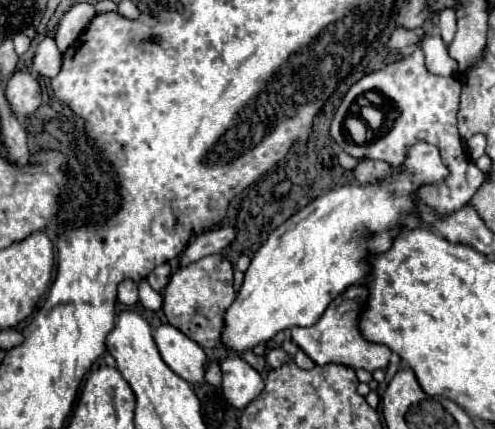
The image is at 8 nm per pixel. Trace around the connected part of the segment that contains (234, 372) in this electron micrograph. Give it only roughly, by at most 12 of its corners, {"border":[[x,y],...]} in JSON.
{"border":[[238,356],[220,360],[222,390],[234,408],[264,388],[262,376]]}

